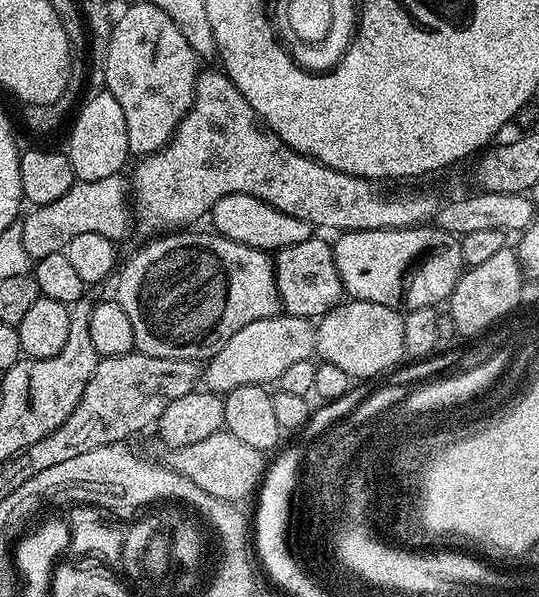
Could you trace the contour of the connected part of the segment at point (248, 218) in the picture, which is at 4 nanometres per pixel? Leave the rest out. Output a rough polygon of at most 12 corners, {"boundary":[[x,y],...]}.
{"boundary":[[252,194],[210,209],[217,235],[267,254],[311,239],[314,225]]}

